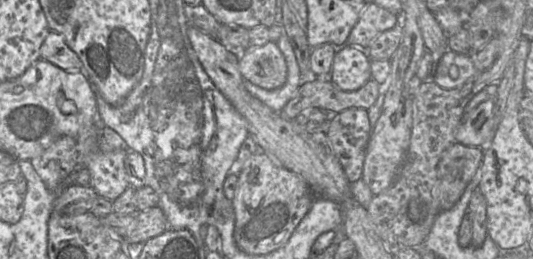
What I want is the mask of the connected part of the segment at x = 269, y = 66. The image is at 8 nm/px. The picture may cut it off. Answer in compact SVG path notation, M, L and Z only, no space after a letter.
M274 41L262 46L248 46L239 54L239 70L245 80L266 90L283 86L287 80L287 63Z

